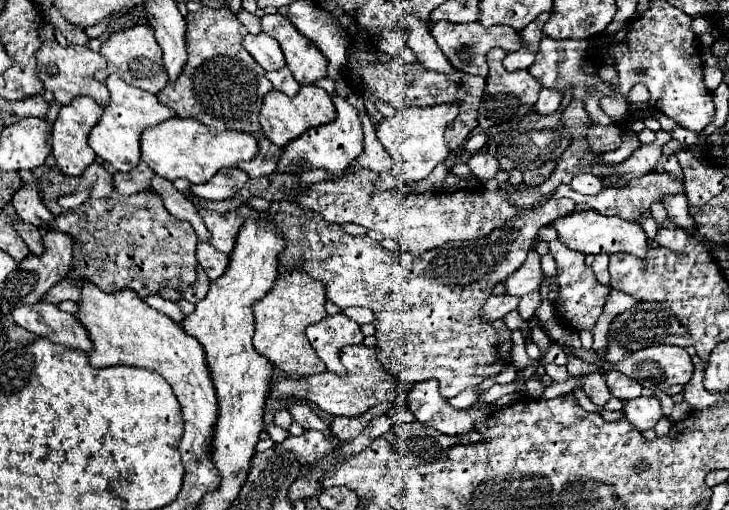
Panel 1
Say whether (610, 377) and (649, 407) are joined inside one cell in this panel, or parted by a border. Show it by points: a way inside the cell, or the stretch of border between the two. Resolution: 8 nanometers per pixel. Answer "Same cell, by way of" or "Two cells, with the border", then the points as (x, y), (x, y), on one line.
Two cells, with the border (625, 402), (629, 400), (634, 400), (635, 398), (640, 398), (642, 395), (646, 393)

